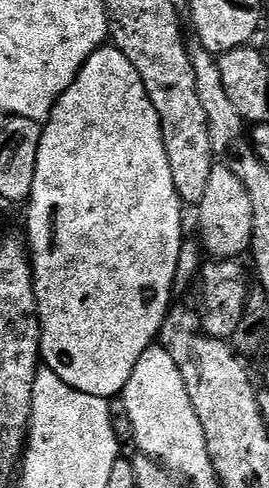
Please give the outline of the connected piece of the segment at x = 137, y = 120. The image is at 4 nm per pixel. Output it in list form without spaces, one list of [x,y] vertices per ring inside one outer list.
[[[115,45],[100,47],[86,60],[76,80],[56,102],[51,115],[43,124],[43,129],[42,145],[38,145],[38,173],[34,173],[34,189],[26,204],[28,210],[26,246],[32,260],[36,314],[40,317],[40,357],[43,366],[58,373],[58,377],[62,377],[66,385],[82,393],[90,393],[90,397],[102,397],[112,401],[115,400],[115,395],[116,398],[123,396],[126,381],[130,381],[130,373],[134,373],[134,365],[138,365],[138,357],[142,357],[142,353],[146,353],[146,349],[157,342],[160,330],[164,327],[164,319],[173,306],[172,287],[177,286],[178,253],[186,241],[184,235],[186,207],[180,202],[178,189],[174,189],[174,176],[170,174],[170,161],[166,157],[166,145],[160,128],[158,109],[154,109],[154,101],[150,101],[146,93],[146,85],[142,85],[138,69],[130,65],[130,57],[126,57],[126,53],[119,51]]]

